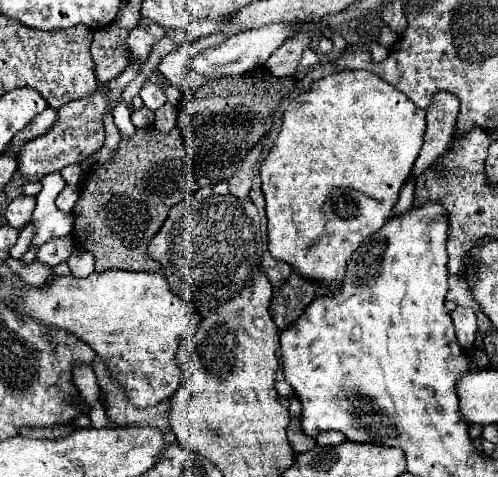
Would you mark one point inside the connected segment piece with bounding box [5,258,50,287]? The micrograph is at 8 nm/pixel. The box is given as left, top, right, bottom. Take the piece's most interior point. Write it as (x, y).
(36, 273)

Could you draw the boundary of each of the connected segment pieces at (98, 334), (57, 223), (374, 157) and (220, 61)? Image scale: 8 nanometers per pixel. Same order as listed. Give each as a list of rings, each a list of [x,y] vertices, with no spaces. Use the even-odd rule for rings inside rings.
[[[104,271],[92,273],[86,279],[78,277],[54,277],[42,289],[18,289],[16,311],[32,317],[34,321],[50,327],[62,327],[86,341],[100,357],[108,361],[110,371],[126,387],[130,403],[136,407],[158,405],[172,397],[180,385],[182,369],[176,359],[176,351],[184,339],[192,337],[200,325],[200,313],[190,299],[178,297],[162,273],[136,273],[136,271]]]
[[[55,171],[43,177],[42,190],[36,196],[36,208],[31,222],[34,224],[34,237],[30,247],[40,247],[50,239],[66,237],[72,233],[74,219],[70,213],[60,211],[55,205],[55,199],[66,186],[60,171]]]
[[[340,71],[340,73],[328,75],[320,81],[314,81],[310,85],[310,89],[306,89],[302,95],[298,95],[292,103],[286,105],[286,109],[282,113],[280,133],[278,133],[268,157],[262,161],[262,167],[260,167],[262,193],[266,199],[268,251],[270,251],[270,255],[274,259],[290,263],[292,269],[304,277],[324,281],[328,285],[328,289],[332,291],[342,281],[344,271],[346,271],[346,261],[350,259],[354,249],[358,249],[366,237],[376,233],[390,219],[392,207],[398,201],[398,193],[400,193],[402,185],[406,183],[406,179],[410,177],[412,165],[414,165],[414,161],[420,153],[420,147],[424,143],[424,131],[426,131],[426,111],[416,107],[402,91],[398,91],[396,87],[390,87],[386,81],[382,81],[378,75],[374,75],[370,71]]]
[[[292,23],[292,25],[266,25],[266,27],[260,27],[254,31],[236,33],[232,37],[228,37],[226,41],[222,41],[218,47],[204,49],[204,51],[196,53],[194,57],[190,57],[188,71],[194,71],[194,73],[198,73],[210,81],[218,81],[222,77],[242,75],[246,71],[262,67],[268,61],[268,57],[272,55],[272,51],[278,49],[292,35],[292,31],[298,31],[298,29],[300,29],[300,25]]]

